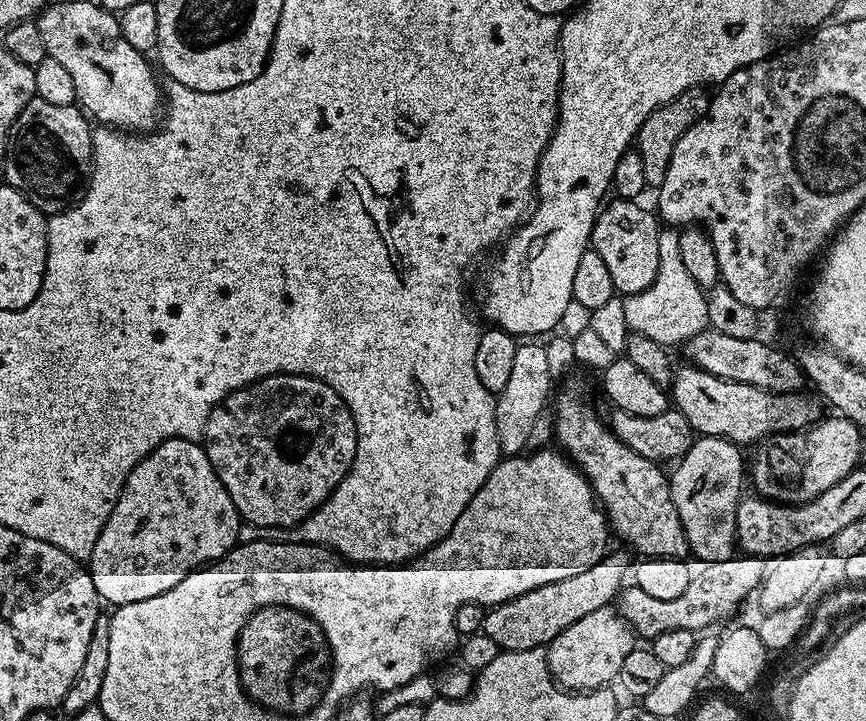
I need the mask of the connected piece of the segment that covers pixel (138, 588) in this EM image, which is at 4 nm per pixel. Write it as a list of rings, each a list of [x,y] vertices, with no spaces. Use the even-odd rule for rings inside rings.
[[[167,440],[126,478],[124,491],[116,500],[110,518],[94,542],[92,555],[86,567],[94,582],[94,590],[105,605],[119,606],[130,602],[142,602],[158,594],[166,594],[182,578],[197,568],[224,559],[238,543],[238,530],[242,521],[226,486],[218,478],[207,451],[194,440]]]

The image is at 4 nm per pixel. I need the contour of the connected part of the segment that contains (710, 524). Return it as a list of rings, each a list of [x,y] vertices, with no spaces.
[[[700,436],[693,439],[692,445],[689,446],[686,455],[680,457],[676,468],[673,472],[670,472],[670,483],[672,486],[672,497],[674,498],[674,506],[678,510],[678,518],[682,518],[682,530],[686,534],[688,539],[688,551],[694,557],[697,556],[697,561],[700,562],[722,562],[723,560],[729,560],[732,555],[737,551],[738,545],[736,542],[736,507],[740,504],[742,499],[742,491],[740,492],[740,483],[745,483],[746,480],[746,456],[742,453],[741,445],[734,444],[730,440],[724,439],[723,436]]]

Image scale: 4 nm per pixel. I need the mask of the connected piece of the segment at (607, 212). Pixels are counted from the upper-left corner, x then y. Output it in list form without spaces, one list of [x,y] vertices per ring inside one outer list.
[[[609,199],[596,213],[592,227],[591,251],[596,252],[602,262],[606,262],[610,278],[621,297],[636,297],[650,286],[650,282],[654,282],[654,274],[658,274],[658,238],[662,228],[657,217],[640,204],[635,199]]]

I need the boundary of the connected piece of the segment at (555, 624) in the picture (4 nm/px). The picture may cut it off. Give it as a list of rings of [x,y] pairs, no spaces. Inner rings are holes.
[[[608,563],[595,564],[582,574],[562,578],[562,582],[546,582],[546,586],[518,594],[518,598],[491,605],[485,611],[482,631],[494,638],[496,645],[505,652],[547,649],[548,644],[562,634],[562,630],[574,626],[574,622],[586,618],[586,614],[594,614],[594,610],[609,607],[619,595],[626,580],[625,573],[623,576],[616,572],[615,566]]]

